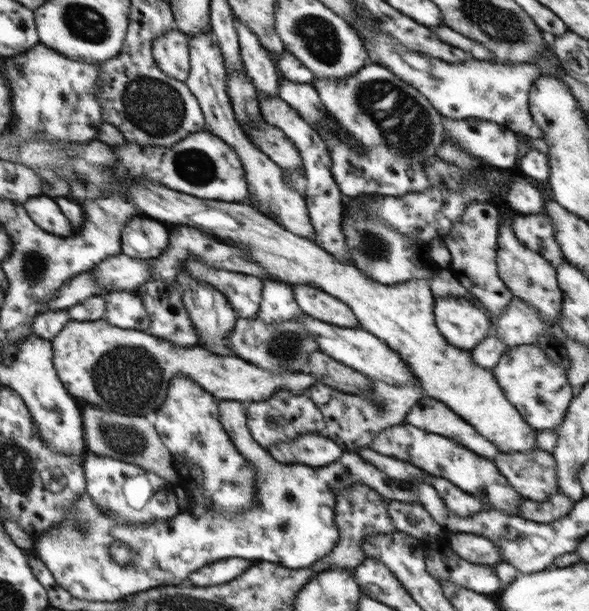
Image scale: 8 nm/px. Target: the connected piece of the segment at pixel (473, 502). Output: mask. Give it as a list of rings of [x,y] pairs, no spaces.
[[[429,476],[426,483],[437,490],[440,498],[447,503],[447,506],[455,514],[463,515],[464,518],[472,516],[481,510],[488,510],[488,506],[485,506],[485,502],[480,497],[460,490],[460,487],[457,487],[455,483],[446,478]]]

